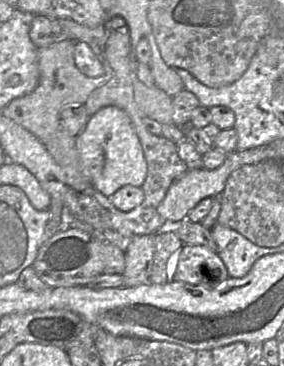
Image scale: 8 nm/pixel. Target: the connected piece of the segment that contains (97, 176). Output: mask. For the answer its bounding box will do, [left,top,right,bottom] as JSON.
[75,106,147,197]

